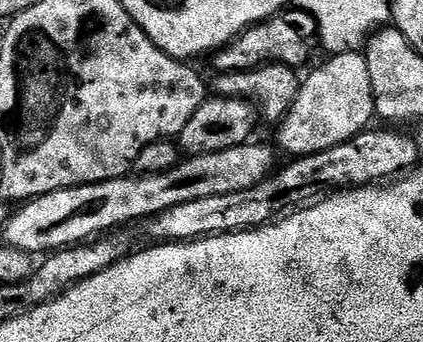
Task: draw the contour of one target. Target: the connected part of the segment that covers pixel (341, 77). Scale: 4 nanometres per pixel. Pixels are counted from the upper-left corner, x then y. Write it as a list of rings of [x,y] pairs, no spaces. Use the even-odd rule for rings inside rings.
[[[362,51],[341,52],[327,58],[320,68],[313,69],[300,83],[291,109],[277,125],[278,147],[283,147],[291,158],[317,154],[354,141],[355,135],[364,131],[374,116],[375,95],[369,82],[366,55]]]

